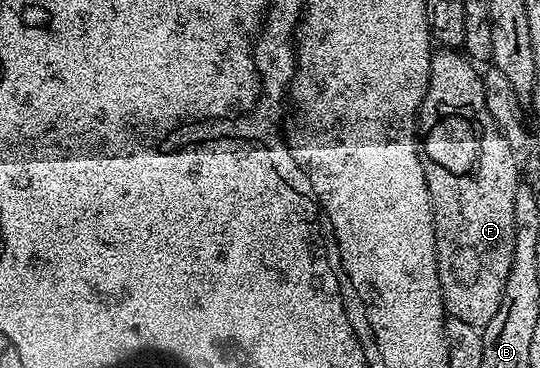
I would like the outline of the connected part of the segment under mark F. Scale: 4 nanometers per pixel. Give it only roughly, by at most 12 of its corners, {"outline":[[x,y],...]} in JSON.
{"outline":[[434,52],[419,148],[445,312],[483,327],[515,255],[514,146]]}

